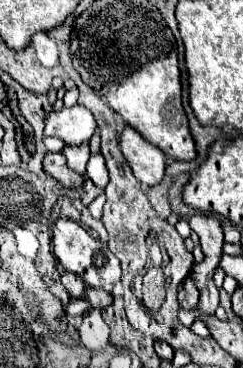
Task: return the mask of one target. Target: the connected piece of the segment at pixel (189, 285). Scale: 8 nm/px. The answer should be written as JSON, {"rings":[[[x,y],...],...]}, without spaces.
{"rings":[[[187,278],[187,280],[181,284],[181,290],[179,290],[179,302],[181,302],[181,308],[195,308],[197,298],[199,298],[197,286]]]}

